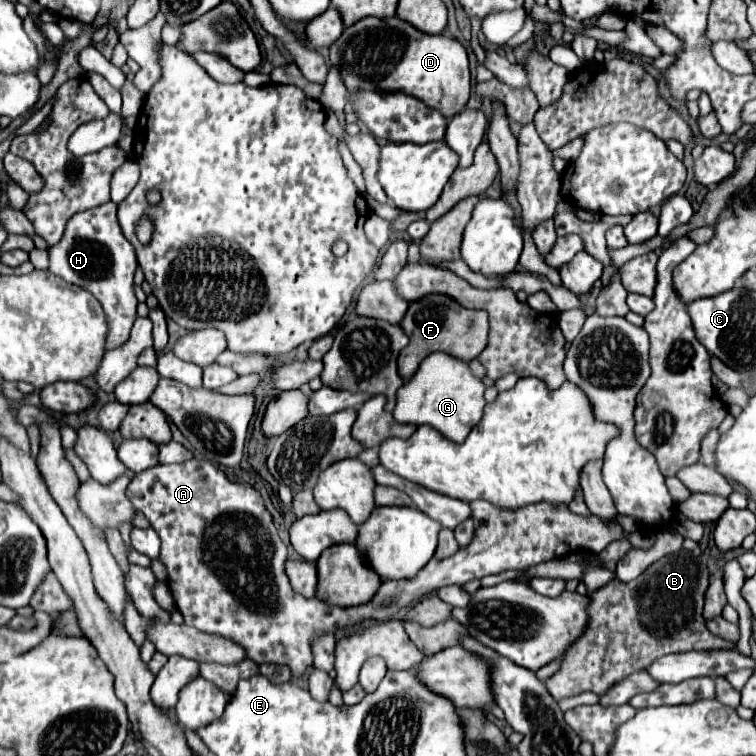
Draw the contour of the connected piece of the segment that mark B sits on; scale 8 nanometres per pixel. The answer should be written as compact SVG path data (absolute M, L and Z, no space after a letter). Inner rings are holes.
M680 550L676 554L668 554L656 560L648 570L644 570L640 578L628 584L614 578L606 586L598 588L596 592L590 594L590 604L586 608L588 622L582 636L566 650L560 670L544 682L548 692L554 696L554 700L576 696L580 692L594 692L600 696L610 688L610 684L620 682L620 678L626 678L632 672L644 670L662 654L688 652L688 650L734 650L736 644L714 636L712 632L708 632L704 624L702 608L704 608L706 588L708 588L706 564L700 562L700 558L692 556L692 552L688 550ZM644 582L650 582L652 588L644 588Z

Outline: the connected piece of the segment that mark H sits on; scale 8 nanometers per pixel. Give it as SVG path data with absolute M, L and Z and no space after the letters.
M106 202L102 206L78 212L66 224L62 240L48 250L50 266L48 270L62 280L76 284L102 304L108 334L106 334L106 350L122 346L130 338L130 328L136 320L136 294L134 294L134 270L136 270L136 254L132 244L124 238L118 218L116 204Z

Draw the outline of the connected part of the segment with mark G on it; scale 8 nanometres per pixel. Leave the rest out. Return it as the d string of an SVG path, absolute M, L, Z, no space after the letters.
M444 352L430 354L422 360L416 374L400 388L398 402L394 408L394 420L406 422L406 424L428 424L436 428L440 434L454 442L464 442L468 432L480 422L484 416L484 398L486 386L480 378L476 378L468 364L462 360L454 360L454 356L448 356Z

